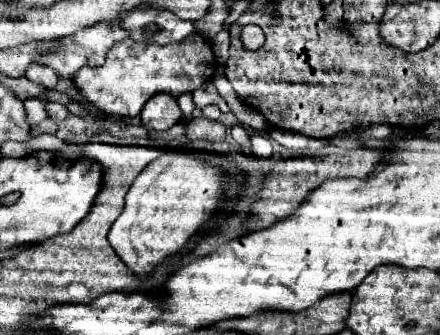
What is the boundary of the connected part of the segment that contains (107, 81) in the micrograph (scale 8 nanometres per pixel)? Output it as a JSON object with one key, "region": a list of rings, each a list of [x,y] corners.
{"region":[[[192,34],[178,44],[146,44],[126,38],[110,48],[104,66],[84,66],[74,74],[82,98],[110,116],[136,116],[142,106],[160,92],[178,98],[184,92],[194,92],[214,76],[216,56],[210,42],[202,34]]]}

